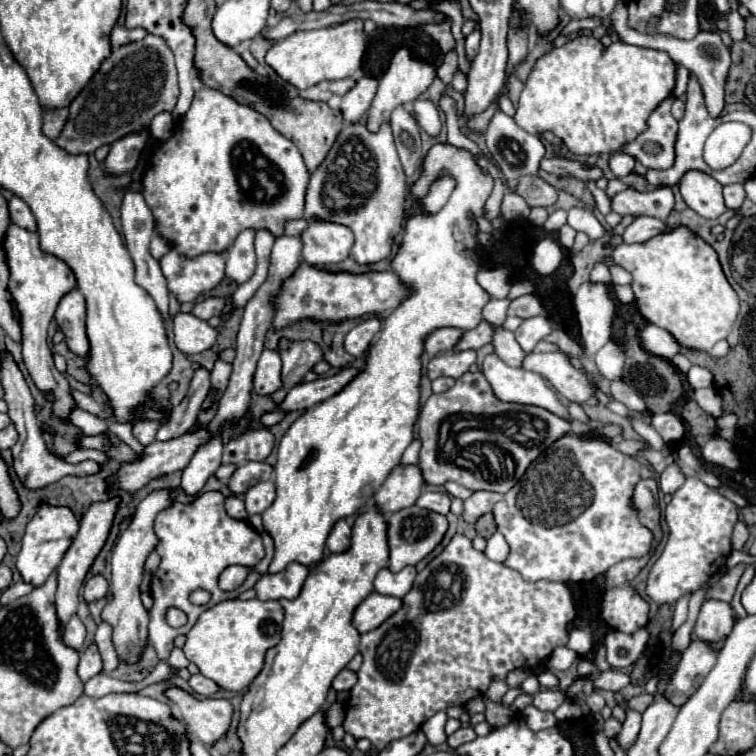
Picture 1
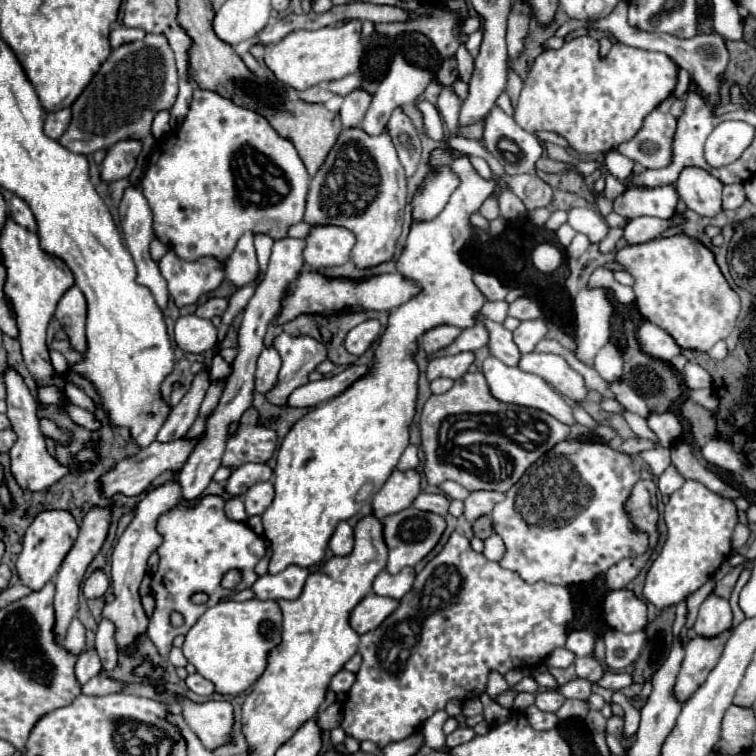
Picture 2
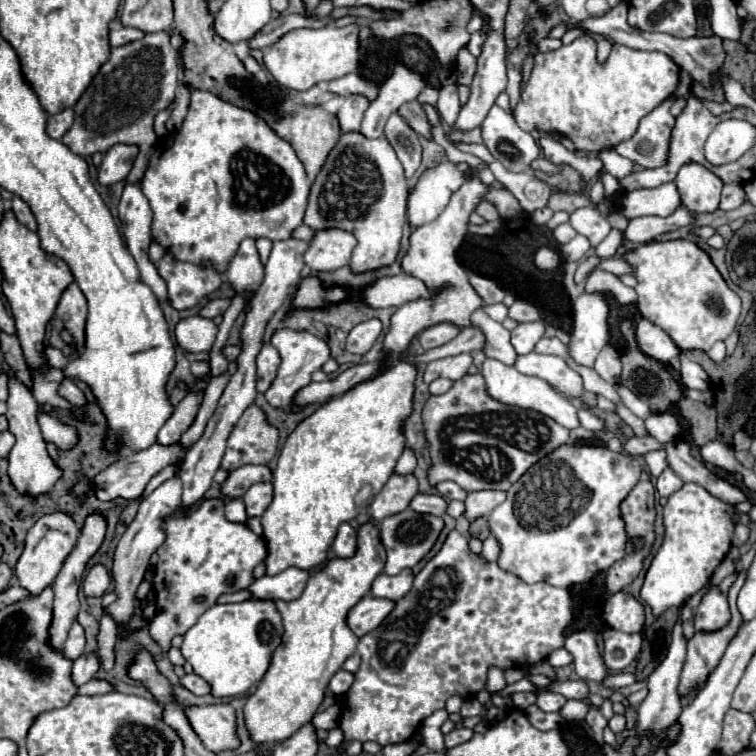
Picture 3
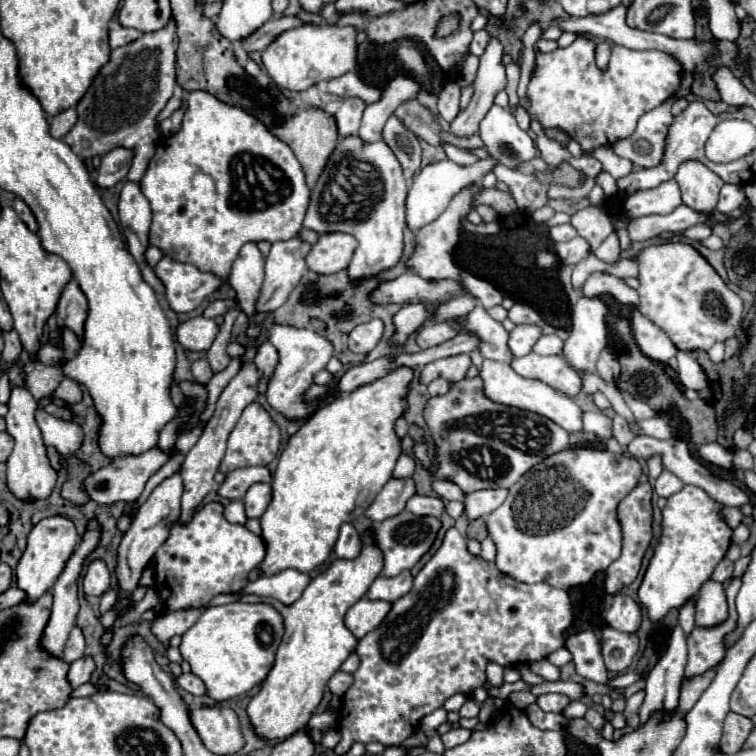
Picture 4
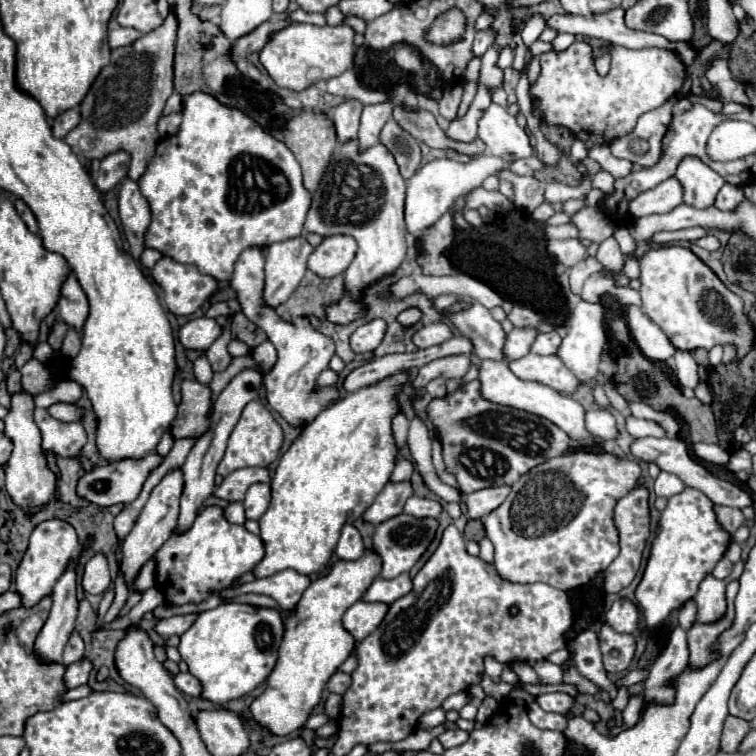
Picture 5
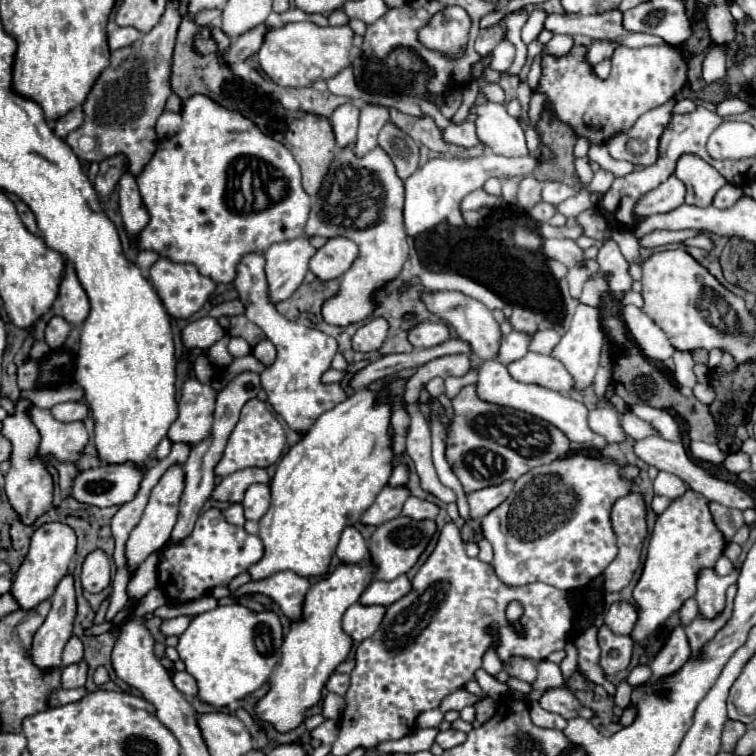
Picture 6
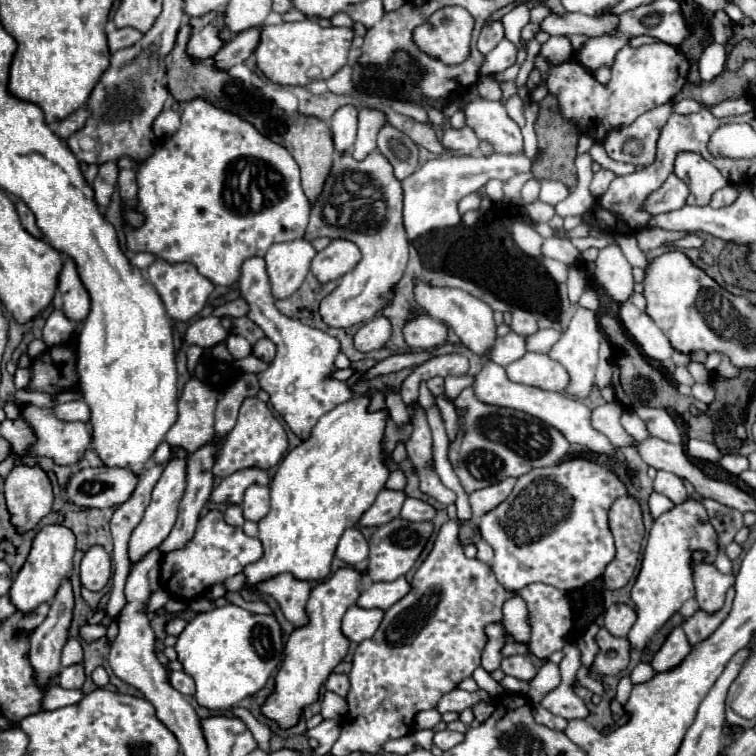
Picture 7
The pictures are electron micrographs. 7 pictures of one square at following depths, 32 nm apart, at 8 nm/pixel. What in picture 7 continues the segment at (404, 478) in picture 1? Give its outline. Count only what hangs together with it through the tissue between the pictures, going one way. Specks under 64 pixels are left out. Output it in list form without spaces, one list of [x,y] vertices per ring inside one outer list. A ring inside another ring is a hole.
[[[382,490],[376,498],[376,502],[362,514],[360,526],[382,526],[388,524],[390,520],[398,518],[400,508],[404,504],[406,496],[404,492],[394,492],[394,490]]]

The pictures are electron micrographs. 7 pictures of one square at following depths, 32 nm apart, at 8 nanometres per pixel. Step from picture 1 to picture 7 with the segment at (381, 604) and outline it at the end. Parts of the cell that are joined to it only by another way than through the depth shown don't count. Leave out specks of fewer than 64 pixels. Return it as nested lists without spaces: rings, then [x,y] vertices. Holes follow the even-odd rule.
[[[350,606],[342,618],[342,634],[348,640],[360,644],[374,636],[382,622],[382,616],[384,616],[382,610],[364,610],[358,606]]]

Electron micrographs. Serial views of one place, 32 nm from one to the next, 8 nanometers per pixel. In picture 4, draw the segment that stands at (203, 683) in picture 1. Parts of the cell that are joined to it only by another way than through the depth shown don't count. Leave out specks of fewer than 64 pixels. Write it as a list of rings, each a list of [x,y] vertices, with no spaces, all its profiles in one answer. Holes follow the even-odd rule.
[[[180,674],[176,678],[176,686],[194,694],[194,696],[204,696],[204,692],[206,692],[202,680],[198,680],[198,676],[194,676],[194,674]]]

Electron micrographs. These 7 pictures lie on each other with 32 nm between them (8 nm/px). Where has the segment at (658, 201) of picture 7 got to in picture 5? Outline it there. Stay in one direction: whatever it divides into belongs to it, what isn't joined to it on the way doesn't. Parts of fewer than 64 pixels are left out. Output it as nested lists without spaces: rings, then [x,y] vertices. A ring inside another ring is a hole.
[[[668,178],[656,188],[642,192],[630,202],[630,214],[634,218],[650,214],[666,214],[682,204],[682,184],[676,178]]]

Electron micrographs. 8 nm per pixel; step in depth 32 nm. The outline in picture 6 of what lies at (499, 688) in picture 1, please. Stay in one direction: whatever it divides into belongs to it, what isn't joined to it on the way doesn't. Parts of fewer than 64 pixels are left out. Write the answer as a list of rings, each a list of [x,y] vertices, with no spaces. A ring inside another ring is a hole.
[[[494,646],[486,650],[486,654],[484,654],[484,658],[482,658],[482,668],[484,668],[490,676],[494,676],[496,672],[500,672],[500,670],[502,670],[502,660],[498,658],[498,654],[496,654],[496,648],[494,648]]]

